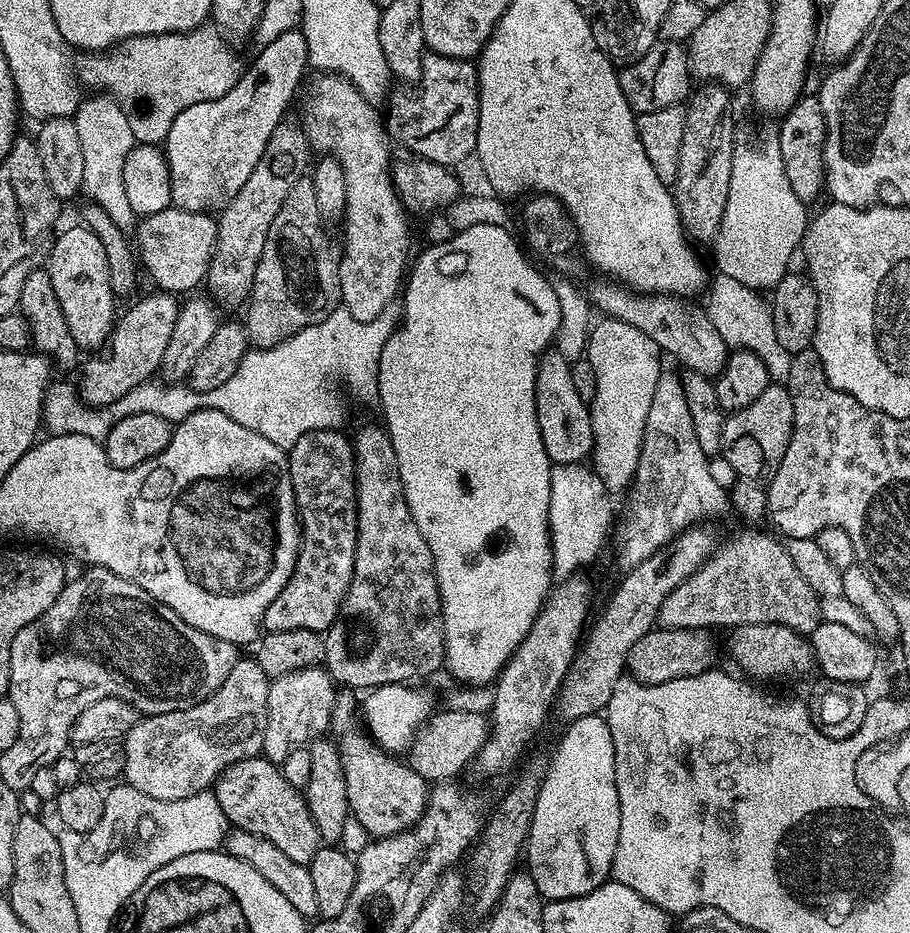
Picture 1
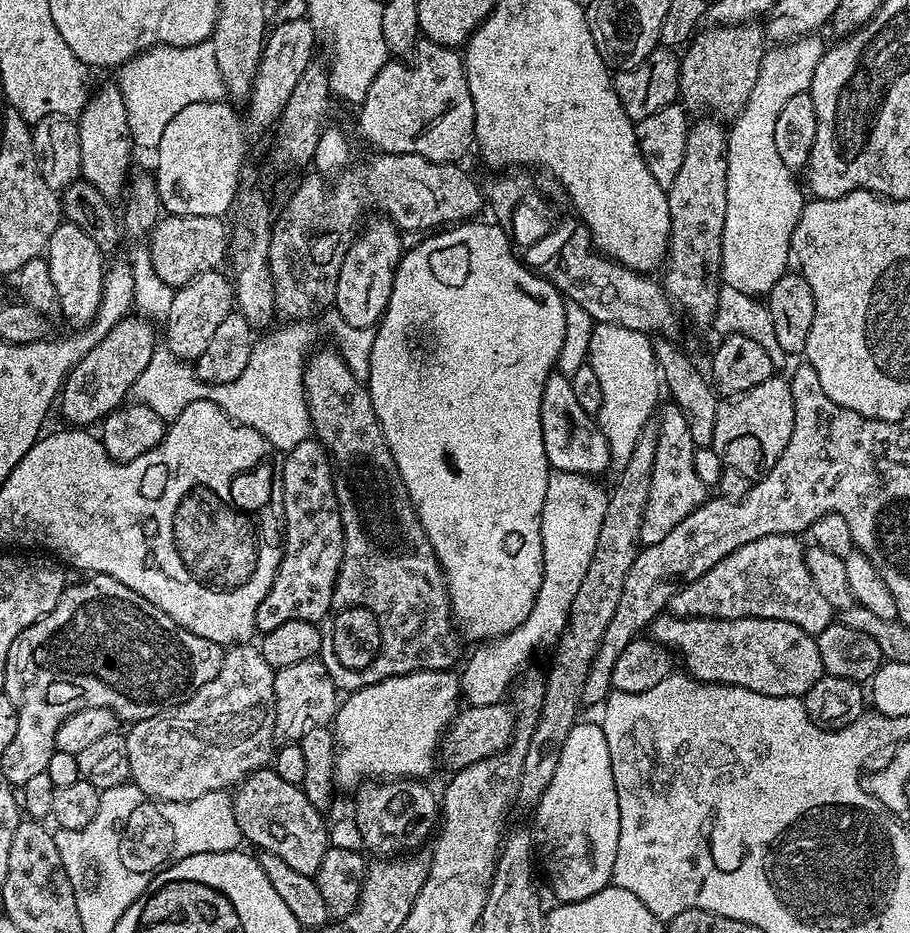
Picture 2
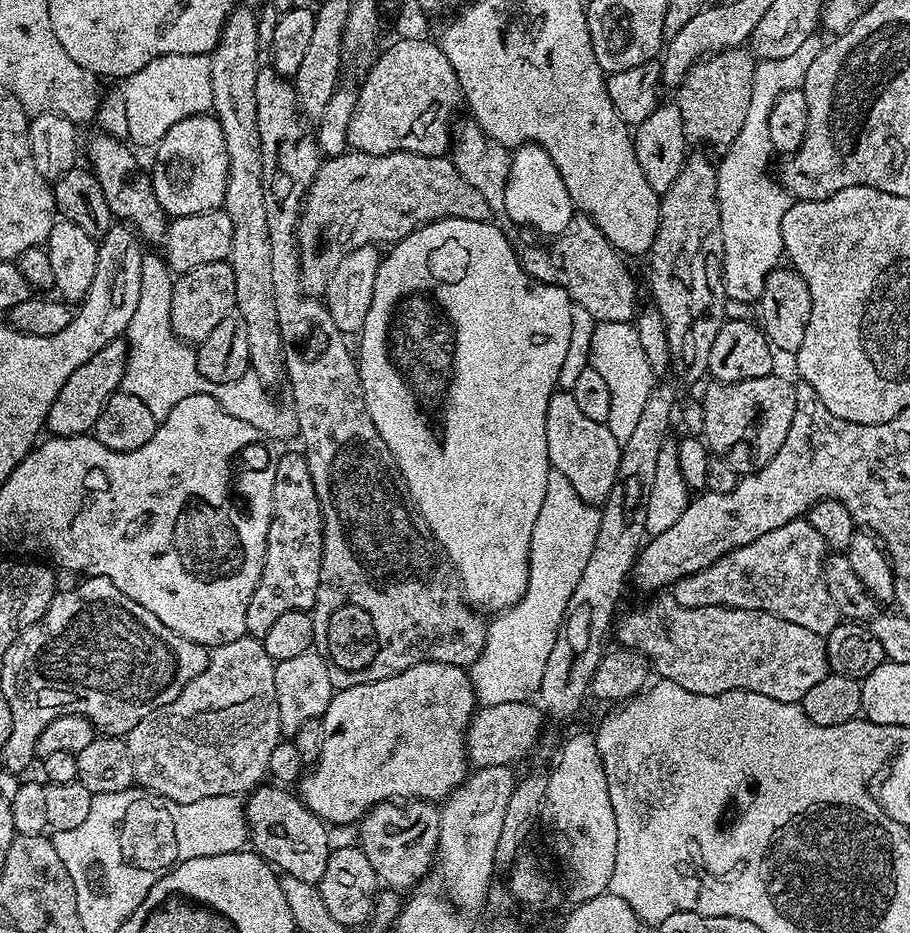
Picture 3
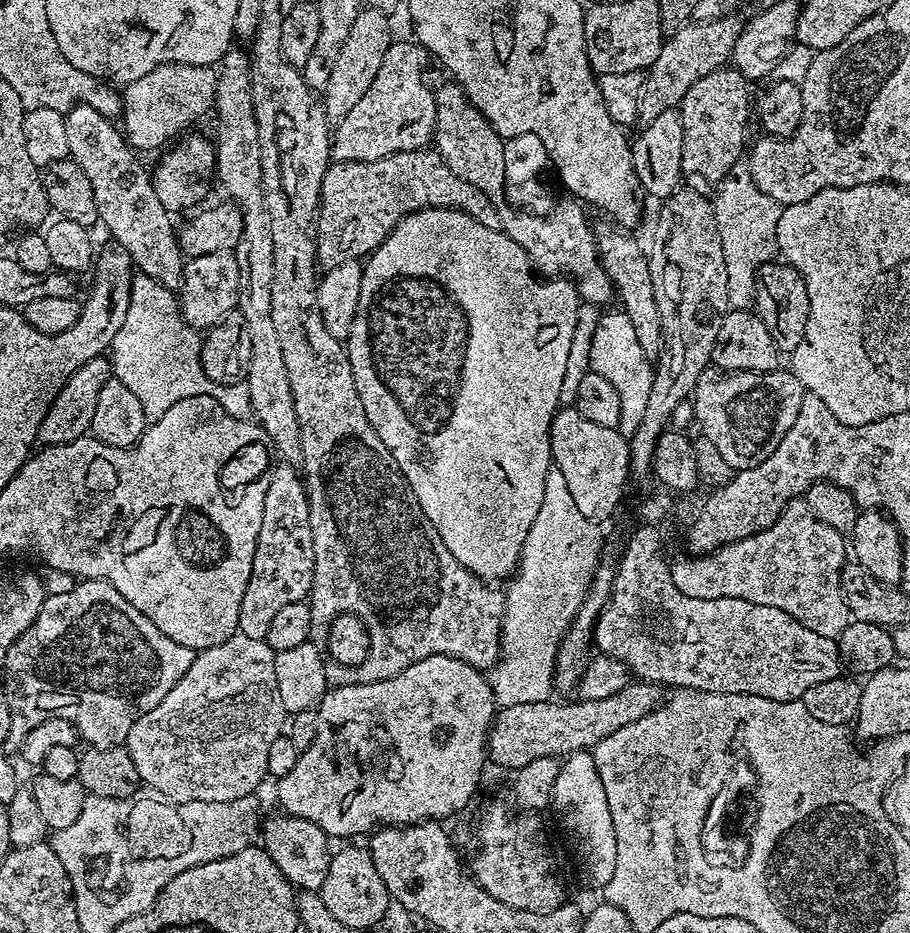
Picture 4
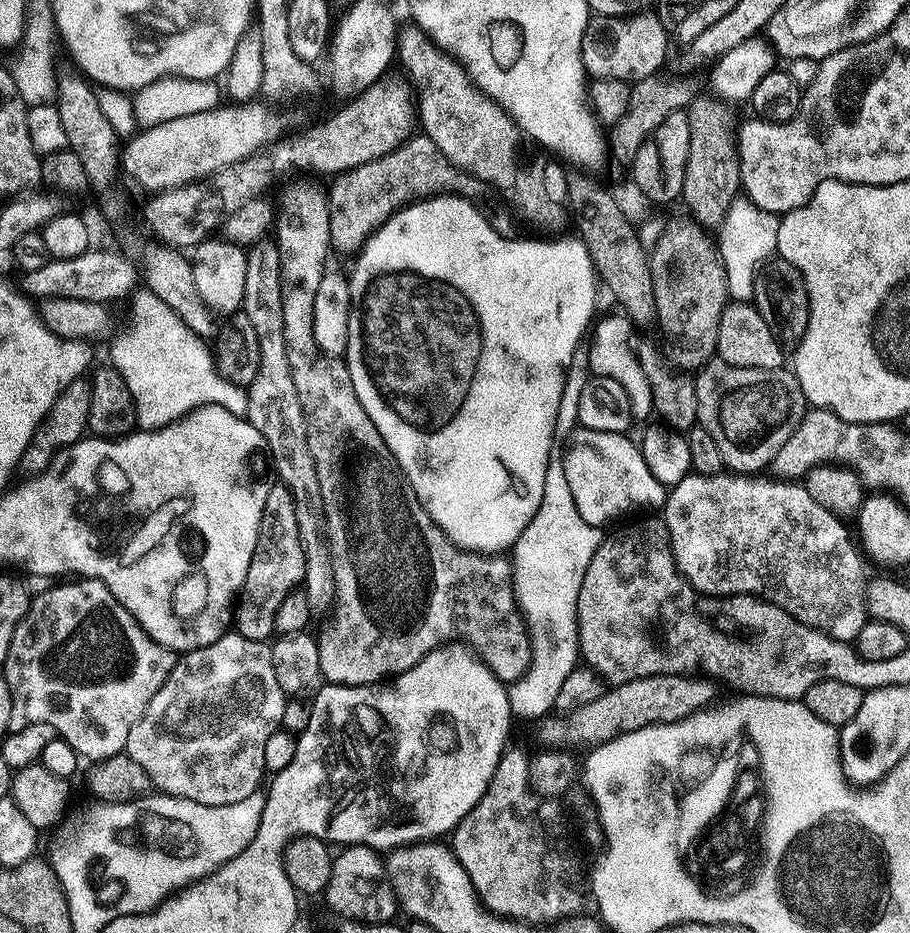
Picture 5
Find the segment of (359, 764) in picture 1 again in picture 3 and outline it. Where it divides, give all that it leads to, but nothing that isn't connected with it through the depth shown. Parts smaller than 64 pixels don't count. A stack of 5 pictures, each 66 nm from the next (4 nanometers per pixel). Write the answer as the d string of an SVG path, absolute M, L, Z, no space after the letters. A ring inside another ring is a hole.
M433 801L375 804L359 821L358 827L358 846L366 858L370 858L370 866L374 866L381 885L392 890L412 890L433 871L440 834L440 808Z

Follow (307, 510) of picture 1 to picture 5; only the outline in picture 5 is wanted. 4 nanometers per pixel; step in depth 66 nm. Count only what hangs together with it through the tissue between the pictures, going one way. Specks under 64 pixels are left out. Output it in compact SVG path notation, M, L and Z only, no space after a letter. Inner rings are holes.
M273 483L266 494L258 542L254 558L250 558L250 570L246 570L242 599L234 608L235 631L251 640L267 641L268 635L274 632L278 606L282 606L285 598L303 585L306 564L294 498L287 485Z

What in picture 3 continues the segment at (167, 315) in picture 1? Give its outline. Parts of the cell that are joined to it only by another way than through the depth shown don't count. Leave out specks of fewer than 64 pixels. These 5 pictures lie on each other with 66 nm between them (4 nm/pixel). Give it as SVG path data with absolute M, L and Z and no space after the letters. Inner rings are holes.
M123 339L111 340L90 358L90 362L82 362L82 366L66 378L66 386L62 386L58 398L54 398L54 406L50 406L46 428L52 436L83 436L95 429L102 406L106 406L108 399L124 383L128 350L129 345Z

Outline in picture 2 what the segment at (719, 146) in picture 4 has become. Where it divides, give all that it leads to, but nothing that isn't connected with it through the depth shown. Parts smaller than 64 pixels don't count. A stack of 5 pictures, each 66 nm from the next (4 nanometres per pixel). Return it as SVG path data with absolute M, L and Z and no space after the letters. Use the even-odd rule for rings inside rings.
M749 22L744 25L731 25L731 26L710 26L706 29L703 29L702 31L699 31L692 40L689 41L689 44L685 47L685 54L681 55L680 61L680 76L679 76L679 99L681 100L681 103L683 104L683 107L690 111L691 113L700 112L696 114L702 114L705 112L702 112L704 110L713 110L713 115L719 116L718 114L726 117L726 120L733 119L736 117L742 110L745 104L747 104L747 101L750 98L750 93L752 92L754 88L754 84L756 84L756 80L758 79L758 73L760 71L760 64L762 62L762 58L764 56L764 53L766 51L766 36L763 32L763 29L760 27L756 27L755 23Z

